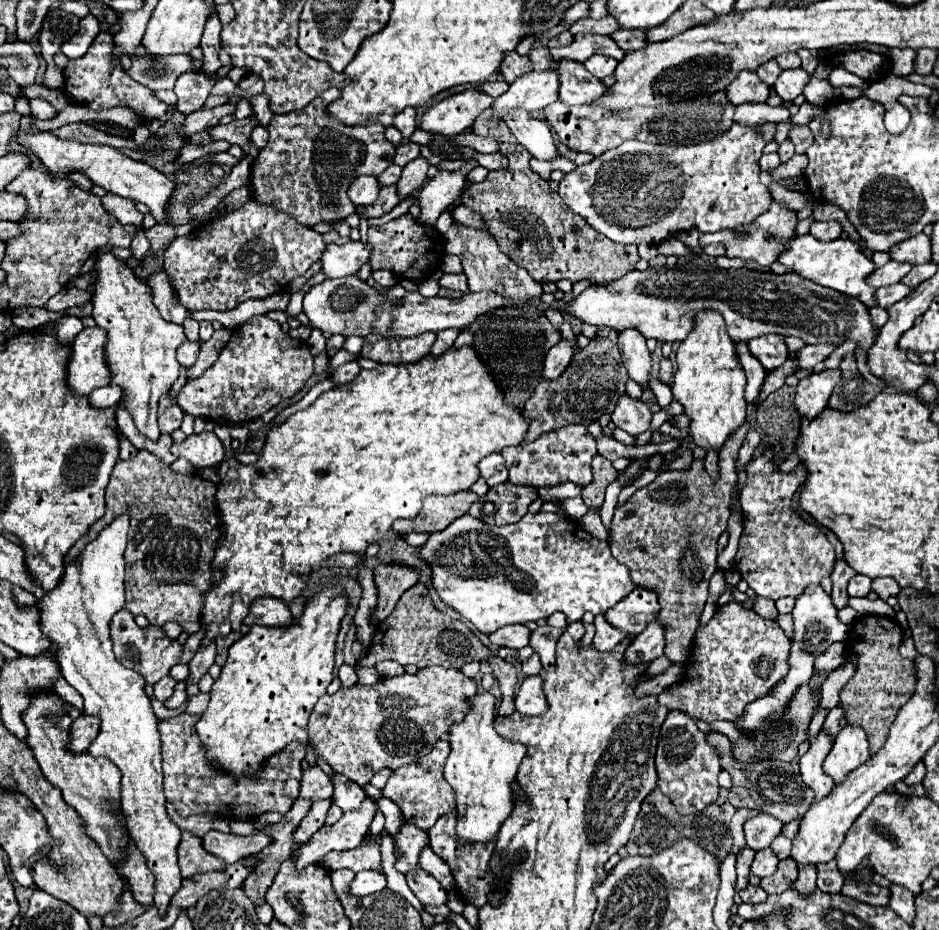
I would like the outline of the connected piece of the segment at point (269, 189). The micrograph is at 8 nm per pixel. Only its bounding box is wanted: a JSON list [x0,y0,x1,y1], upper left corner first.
[251,88,397,228]

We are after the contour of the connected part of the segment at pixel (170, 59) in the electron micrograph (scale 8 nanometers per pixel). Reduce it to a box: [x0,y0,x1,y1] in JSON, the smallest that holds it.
[129,54,193,90]

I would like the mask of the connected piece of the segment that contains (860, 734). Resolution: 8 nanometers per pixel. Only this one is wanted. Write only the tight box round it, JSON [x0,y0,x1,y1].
[823,726,869,784]

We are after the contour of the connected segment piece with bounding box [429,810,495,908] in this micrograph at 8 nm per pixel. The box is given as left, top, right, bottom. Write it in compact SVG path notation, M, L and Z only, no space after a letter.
M455 810L445 814L445 816L441 816L437 820L437 824L429 830L429 844L443 860L447 860L463 900L473 904L475 908L481 908L483 904L487 904L487 894L493 890L493 874L489 872L487 864L489 864L489 858L493 856L495 840L487 842L487 844L473 844L473 842L459 840L457 834L455 834L455 820L457 820Z

